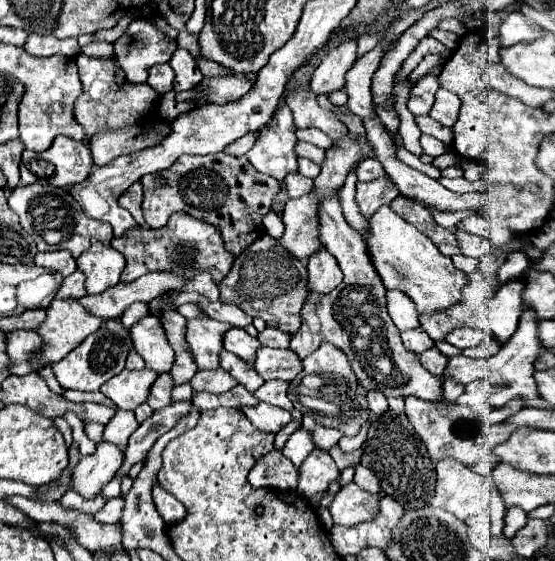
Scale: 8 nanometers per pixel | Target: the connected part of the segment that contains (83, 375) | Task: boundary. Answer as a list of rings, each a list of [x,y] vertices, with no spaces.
[[[107,320],[101,330],[95,334],[87,336],[73,352],[69,352],[63,360],[53,362],[51,368],[55,372],[55,378],[61,386],[81,386],[81,388],[71,388],[71,390],[81,390],[81,392],[95,392],[103,382],[113,378],[113,374],[119,374],[125,368],[125,360],[131,348],[131,338],[129,332],[123,328],[119,320]]]

